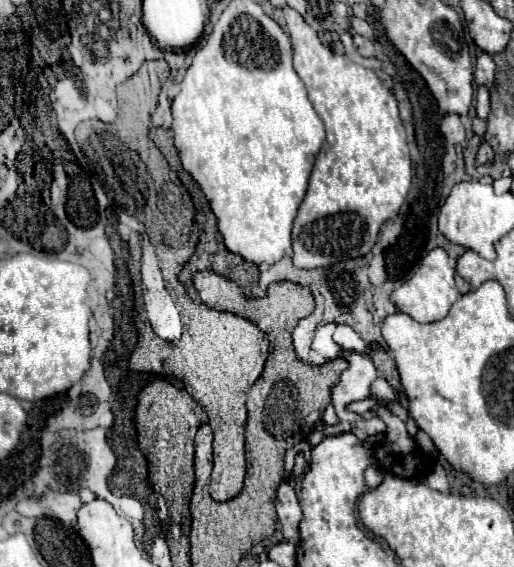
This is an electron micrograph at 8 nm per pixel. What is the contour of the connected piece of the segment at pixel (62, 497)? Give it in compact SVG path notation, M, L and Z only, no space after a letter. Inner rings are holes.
M49 490L43 498L27 498L17 504L21 516L51 516L59 518L63 524L75 524L77 510L83 506L79 494L71 492L53 492Z

